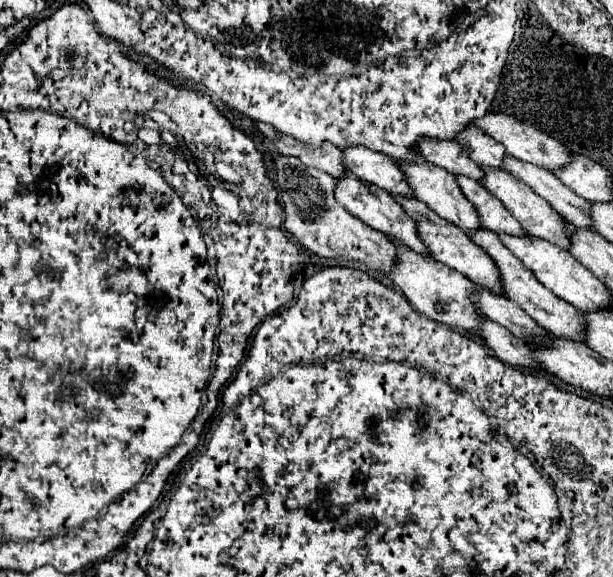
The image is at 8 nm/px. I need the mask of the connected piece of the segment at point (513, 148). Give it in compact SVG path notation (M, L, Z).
M488 112L484 118L480 120L474 120L474 126L478 126L482 132L486 132L488 136L492 136L496 142L504 144L506 148L506 154L508 156L514 156L522 162L530 162L534 166L540 166L544 170L558 170L566 164L570 164L570 158L572 158L572 152L558 140L554 140L552 136L540 132L538 128L534 126L528 126L528 124L522 124L518 120L514 120L512 116L506 116L506 114L494 114L494 112Z

